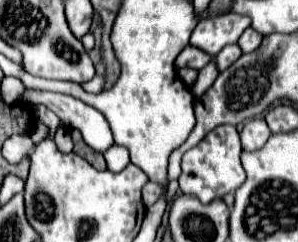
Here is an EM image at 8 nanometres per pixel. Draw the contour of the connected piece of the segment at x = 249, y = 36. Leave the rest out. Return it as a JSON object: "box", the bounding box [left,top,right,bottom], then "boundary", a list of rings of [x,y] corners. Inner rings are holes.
{"box":[238,28,262,52],"boundary":[[[248,28],[242,36],[240,36],[240,40],[238,40],[238,46],[242,48],[242,52],[254,52],[260,44],[262,44],[262,36],[260,36],[260,32],[256,32],[254,28]]]}

